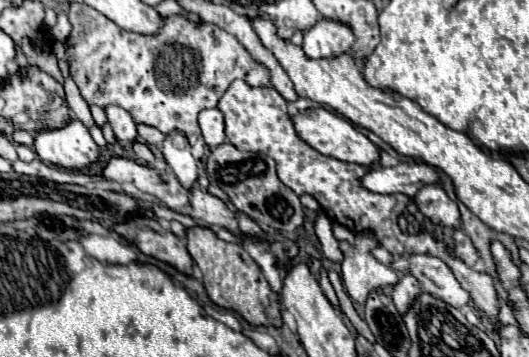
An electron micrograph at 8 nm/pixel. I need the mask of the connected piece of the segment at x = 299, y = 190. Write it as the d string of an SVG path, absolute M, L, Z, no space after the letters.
M234 80L230 88L224 92L224 96L218 102L218 110L224 114L224 130L226 130L226 140L238 150L246 152L262 152L268 154L276 160L276 170L278 178L292 188L298 196L300 194L310 194L314 196L324 214L332 220L348 228L352 234L360 232L372 232L382 248L386 248L392 256L402 256L404 252L408 254L432 254L442 258L454 272L456 280L460 286L470 294L472 302L478 306L478 310L488 318L488 322L494 326L496 334L502 330L502 322L498 318L500 312L500 302L496 296L496 290L492 286L492 278L488 274L480 274L472 268L468 268L460 258L452 256L442 242L436 242L428 232L420 234L404 234L398 226L398 216L404 212L408 206L408 196L404 194L374 194L368 192L360 186L362 174L366 174L366 166L358 164L348 164L340 162L336 158L324 156L296 134L292 128L292 118L288 114L288 102L274 90L274 88L254 88L248 86L242 80Z

